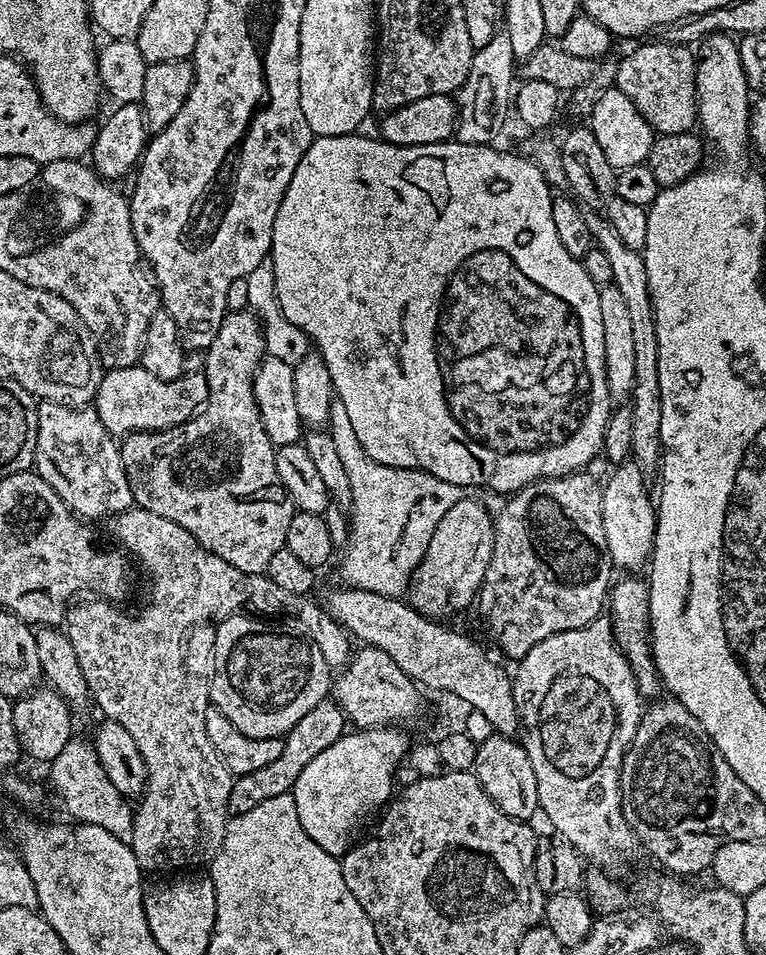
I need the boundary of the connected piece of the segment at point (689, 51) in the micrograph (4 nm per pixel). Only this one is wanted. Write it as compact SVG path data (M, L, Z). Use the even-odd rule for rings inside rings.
M659 42L660 44L644 44L641 48L636 48L620 65L616 68L615 87L622 90L622 94L626 94L626 98L630 98L630 102L634 102L634 106L638 110L638 114L642 114L642 118L648 120L648 124L652 127L653 133L665 136L666 134L682 134L683 132L692 132L698 124L698 105L696 103L696 56L693 49L687 44L670 44L667 42Z

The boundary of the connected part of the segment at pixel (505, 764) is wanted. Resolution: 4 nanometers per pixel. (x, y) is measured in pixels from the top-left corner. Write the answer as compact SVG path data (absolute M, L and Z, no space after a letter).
M493 734L486 742L476 746L476 766L474 774L486 790L486 794L506 814L515 820L531 821L532 815L537 815L538 778L534 778L534 766L530 766L530 758L526 754L523 743L510 736Z

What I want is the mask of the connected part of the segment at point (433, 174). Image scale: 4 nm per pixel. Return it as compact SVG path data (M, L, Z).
M353 134L353 135L351 135L351 136L317 136L317 137L315 137L315 139L313 139L313 141L312 141L312 144L311 144L311 146L310 146L310 147L308 147L308 149L307 149L307 150L306 150L306 154L302 154L302 162L298 162L298 170L294 170L294 178L290 178L290 186L286 186L286 194L285 194L285 195L284 195L284 197L283 197L283 198L282 198L282 206L278 206L278 218L274 218L274 230L273 230L273 231L272 231L272 251L271 251L271 253L270 253L270 259L271 259L271 261L272 261L272 269L273 269L273 270L274 270L274 290L275 290L275 291L276 291L276 297L277 297L277 298L278 298L278 306L282 306L282 314L286 314L286 318L290 318L290 322L294 322L294 326L298 326L298 330L302 330L302 331L303 331L303 332L305 332L305 334L307 334L307 335L308 335L308 338L309 338L309 341L311 341L311 343L312 343L312 344L313 344L313 345L314 345L314 348L315 348L315 351L317 351L317 352L319 352L319 353L320 353L320 357L321 357L321 358L322 358L322 359L323 359L323 360L324 360L324 361L325 361L325 362L326 362L326 370L330 370L330 378L331 378L331 379L332 379L332 391L333 391L333 393L334 393L334 396L335 396L335 399L337 399L337 400L340 400L340 401L341 401L341 402L342 402L342 406L346 406L346 418L347 418L347 419L348 419L348 421L349 421L349 422L350 422L350 426L354 426L354 434L358 434L358 442L362 442L362 450L366 450L366 454L370 454L370 458L374 458L374 462L382 462L382 463L383 463L383 464L385 464L385 465L386 465L386 466L394 466L394 467L395 467L395 468L420 468L420 469L422 469L422 471L423 471L423 472L429 472L429 473L430 473L430 474L434 474L434 478L442 478L442 482L454 482L454 486L462 486L462 487L463 487L463 488L465 488L465 490L468 490L468 489L472 489L472 488L489 488L489 490L490 490L490 491L492 491L492 492L504 492L504 493L503 493L503 494L511 494L511 493L513 493L513 492L519 492L519 491L520 491L520 489L521 489L521 488L524 488L524 487L525 487L525 486L526 486L526 485L527 485L527 484L533 484L533 483L534 483L534 482L535 482L535 481L536 481L536 480L547 480L547 479L549 479L549 478L551 478L551 477L553 477L553 476L568 476L568 475L570 475L570 473L572 473L572 472L579 472L579 471L581 471L581 470L584 470L584 469L587 469L587 468L588 468L588 467L589 467L589 465L588 465L588 463L590 463L590 462L591 462L591 460L592 460L592 459L594 459L594 458L595 458L595 456L596 456L596 455L597 455L597 456L598 456L598 457L599 457L599 456L600 456L600 455L601 455L601 452L602 452L602 449L603 449L603 446L604 446L604 431L605 431L605 430L606 430L606 426L607 426L607 425L608 425L608 417L609 417L609 415L610 415L610 413L611 413L611 412L612 412L612 411L613 411L613 408L614 408L614 401L613 401L613 399L612 399L612 397L611 397L611 396L609 396L609 394L608 394L608 387L607 387L607 386L606 386L606 358L605 358L605 357L604 357L604 343L603 343L603 342L602 342L602 314L601 314L601 313L600 313L600 311L599 311L599 310L598 310L598 294L599 294L599 293L600 293L600 288L599 288L599 287L597 287L597 284L595 284L595 282L594 282L594 281L591 281L591 280L590 280L590 275L589 275L589 274L586 274L586 270L584 270L584 269L583 269L583 266L582 266L582 264L581 264L581 261L580 261L580 260L579 260L579 259L577 259L577 257L575 257L575 256L571 256L571 254L570 254L570 253L569 253L569 252L568 252L568 251L566 251L566 246L562 246L562 242L558 242L558 229L556 229L556 228L555 228L555 227L554 227L554 218L553 218L553 216L552 216L552 215L551 215L551 214L550 214L550 206L551 206L551 205L552 205L552 198L553 198L553 195L554 195L554 192L553 192L553 189L552 189L552 188L551 188L551 187L550 187L550 185L549 185L549 182L548 182L548 180L547 180L547 179L546 179L546 177L545 177L545 176L544 176L544 175L543 175L543 174L542 174L542 170L541 170L541 169L540 169L540 168L539 168L539 166L537 166L537 164L536 164L536 163L534 163L534 161L533 161L533 160L531 160L531 159L530 159L530 158L529 158L529 157L528 157L528 156L527 156L527 155L524 155L524 156L515 156L515 154L514 154L514 153L512 153L512 152L499 152L499 150L498 150L498 149L496 149L496 146L489 146L489 145L487 145L487 144L461 144L461 143L459 143L459 142L445 142L445 143L443 143L443 144L427 144L427 145L426 145L426 146L394 146L394 145L393 145L393 144L388 144L388 143L387 143L387 142L386 142L386 141L384 141L384 140L381 140L381 139L379 139L379 138L373 138L373 140L371 140L371 138L370 138L370 137L368 137L368 136L360 136L360 135L361 135L361 134Z

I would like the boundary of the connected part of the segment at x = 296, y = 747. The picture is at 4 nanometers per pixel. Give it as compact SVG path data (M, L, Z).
M325 698L310 710L310 714L303 718L289 730L288 735L283 737L282 755L269 762L267 766L262 766L259 770L250 770L250 774L242 774L235 777L232 781L230 790L230 802L228 811L232 816L246 814L246 810L254 810L261 802L266 802L270 798L278 798L278 794L291 792L294 782L298 782L298 774L306 770L306 766L313 758L318 758L326 746L334 746L338 738L344 735L346 731L346 721L344 712L336 705L336 701L331 698Z

